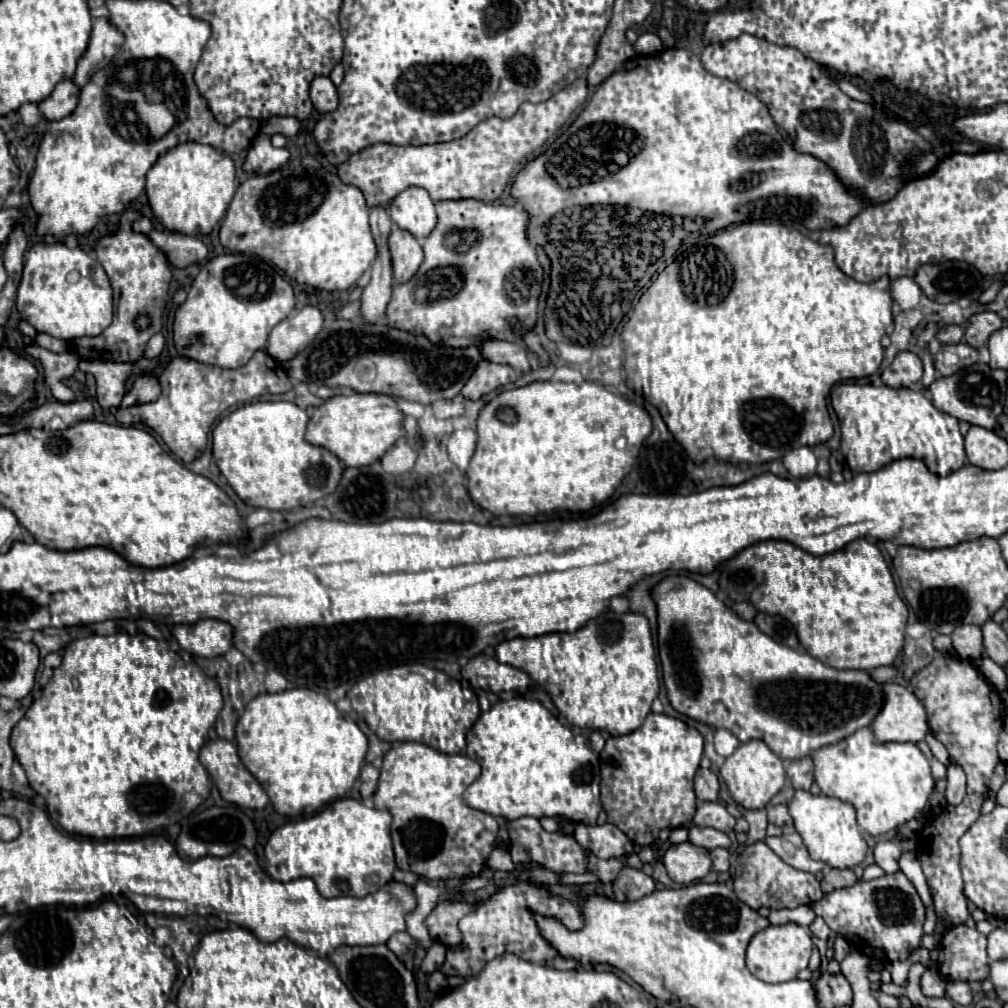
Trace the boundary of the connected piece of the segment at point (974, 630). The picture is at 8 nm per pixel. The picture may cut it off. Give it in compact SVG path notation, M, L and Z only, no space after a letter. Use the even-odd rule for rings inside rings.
M958 626L952 632L952 648L962 658L980 658L982 656L982 632L978 626Z

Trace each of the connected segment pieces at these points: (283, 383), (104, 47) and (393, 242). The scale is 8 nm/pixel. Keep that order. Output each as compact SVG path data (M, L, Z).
M258 350L248 364L236 370L226 370L220 366L210 366L178 356L166 364L164 372L158 376L158 382L162 388L158 400L148 404L136 404L130 408L118 408L116 420L120 424L142 422L144 426L152 428L166 442L170 452L186 464L204 452L208 444L210 426L224 410L228 410L234 404L250 402L252 392L254 398L260 398L266 394L284 394L292 388L292 380L288 378L286 370L264 350Z
M94 18L90 44L84 58L78 62L74 82L82 88L92 78L92 74L102 70L112 60L122 42L124 42L122 32L114 28L108 18Z
M394 228L390 234L390 254L392 254L394 280L398 284L408 282L424 260L420 242L410 232L400 228Z

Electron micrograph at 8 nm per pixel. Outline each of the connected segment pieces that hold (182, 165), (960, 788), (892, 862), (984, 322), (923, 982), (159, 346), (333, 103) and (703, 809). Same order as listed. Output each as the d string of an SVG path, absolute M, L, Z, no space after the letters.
M184 142L170 148L164 156L160 156L154 162L154 166L146 174L146 194L154 216L168 230L178 230L182 234L210 234L224 218L230 198L234 196L234 190L236 190L236 168L232 158L218 152L214 146L198 142Z
M958 764L948 766L948 788L946 788L946 800L952 806L958 806L966 794L966 774Z
M892 838L892 840L882 840L882 842L876 844L874 858L876 858L876 864L886 874L894 874L898 870L898 860L904 852L916 852L916 842Z
M978 312L974 316L970 316L966 328L964 328L964 340L974 346L974 348L982 348L986 346L990 334L994 330L1002 328L1002 320L996 312Z
M926 968L922 978L920 978L920 986L922 992L926 996L944 996L944 988L946 988L946 978L938 972L938 968Z
M162 333L154 334L150 338L146 346L144 357L150 358L150 359L158 357L162 353L164 346L165 346L165 339Z
M314 78L310 86L310 98L320 114L328 114L338 106L338 92L330 78Z
M704 802L704 804L696 806L694 824L696 826L710 826L710 828L716 828L722 832L730 832L734 828L736 820L720 802Z

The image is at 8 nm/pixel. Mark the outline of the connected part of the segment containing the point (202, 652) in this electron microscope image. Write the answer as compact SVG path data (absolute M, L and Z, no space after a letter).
M206 618L196 624L174 626L172 634L186 652L204 658L216 658L224 656L232 648L234 628L228 622Z

